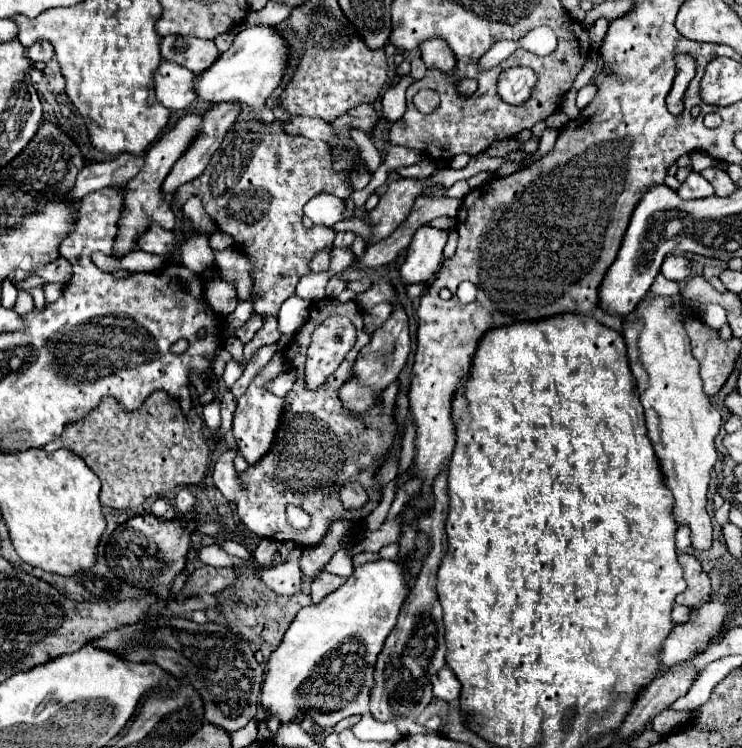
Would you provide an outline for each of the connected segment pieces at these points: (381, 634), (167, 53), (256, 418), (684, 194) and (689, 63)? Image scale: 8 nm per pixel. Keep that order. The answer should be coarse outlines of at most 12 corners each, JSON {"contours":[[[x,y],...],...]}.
{"contours":[[[354,569],[270,655],[264,711],[332,729],[366,715],[376,657],[418,577]],[[166,35],[162,59],[200,75],[220,57],[214,41]],[[272,361],[238,399],[232,433],[248,465],[272,449],[284,399],[264,385],[278,377]],[[692,171],[680,185],[682,199],[712,197],[714,189],[700,173]],[[678,53],[676,77],[668,93],[678,111],[684,111],[684,91],[696,75],[696,59]]]}

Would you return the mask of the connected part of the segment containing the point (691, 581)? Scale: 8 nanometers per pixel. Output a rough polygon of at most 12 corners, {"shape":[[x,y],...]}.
{"shape":[[678,555],[688,583],[676,603],[700,607],[710,599],[710,577],[696,557]]}

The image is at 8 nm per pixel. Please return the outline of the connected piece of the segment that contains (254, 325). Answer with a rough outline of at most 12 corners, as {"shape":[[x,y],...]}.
{"shape":[[254,313],[242,327],[236,329],[236,337],[242,343],[252,341],[262,321]]}

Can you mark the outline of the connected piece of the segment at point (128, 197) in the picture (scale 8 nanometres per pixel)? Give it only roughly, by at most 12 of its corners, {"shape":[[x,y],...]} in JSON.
{"shape":[[184,115],[146,153],[126,185],[114,257],[122,259],[158,223],[176,215],[160,187],[200,129]]}

